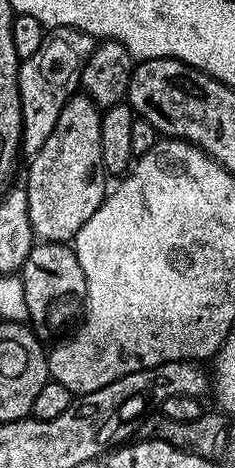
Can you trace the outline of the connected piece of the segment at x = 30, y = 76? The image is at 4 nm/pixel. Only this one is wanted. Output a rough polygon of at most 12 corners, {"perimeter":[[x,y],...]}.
{"perimeter":[[53,29],[19,66],[21,149],[45,147],[96,38]]}

